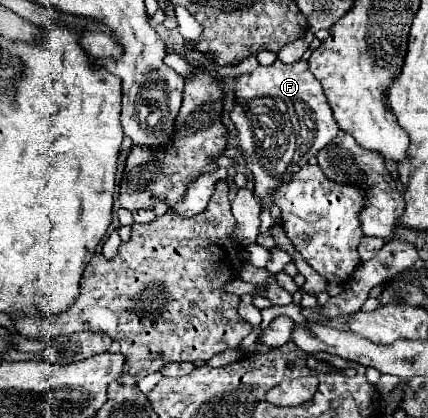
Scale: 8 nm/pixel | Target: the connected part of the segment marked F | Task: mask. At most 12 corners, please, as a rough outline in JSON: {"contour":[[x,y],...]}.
{"contour":[[308,61],[234,77],[254,197],[340,131]]}

